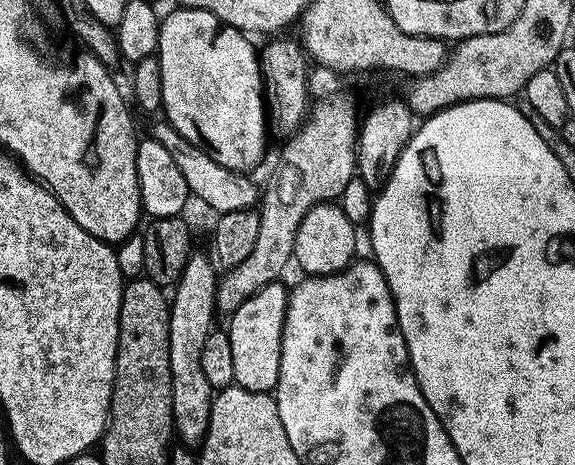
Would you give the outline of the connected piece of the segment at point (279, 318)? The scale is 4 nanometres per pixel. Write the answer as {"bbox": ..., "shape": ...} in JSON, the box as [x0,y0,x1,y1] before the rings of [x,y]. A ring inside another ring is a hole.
{"bbox":[226,283,289,393],"shape":[[[277,283],[275,285],[267,285],[266,287],[262,287],[257,293],[250,295],[250,299],[243,301],[240,306],[227,318],[228,326],[226,326],[226,332],[228,338],[230,339],[230,351],[234,358],[234,382],[246,391],[254,391],[255,393],[272,393],[278,383],[280,356],[282,355],[282,331],[284,330],[284,316],[286,315],[289,294],[289,290],[287,288],[283,289],[282,286],[283,284]]]}

